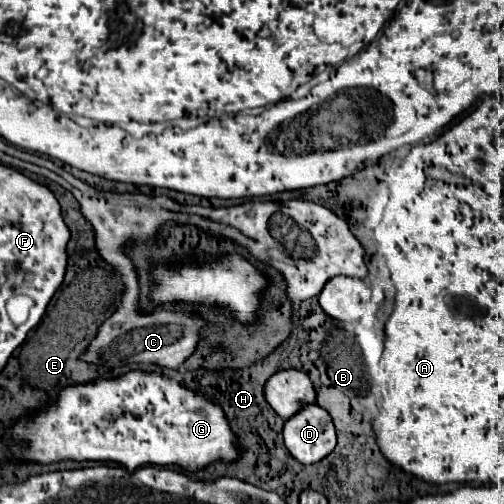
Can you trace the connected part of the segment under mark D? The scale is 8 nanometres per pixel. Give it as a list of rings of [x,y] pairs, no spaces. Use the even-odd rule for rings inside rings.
[[[306,406],[284,424],[284,446],[300,464],[316,464],[336,446],[330,414],[316,406]]]

